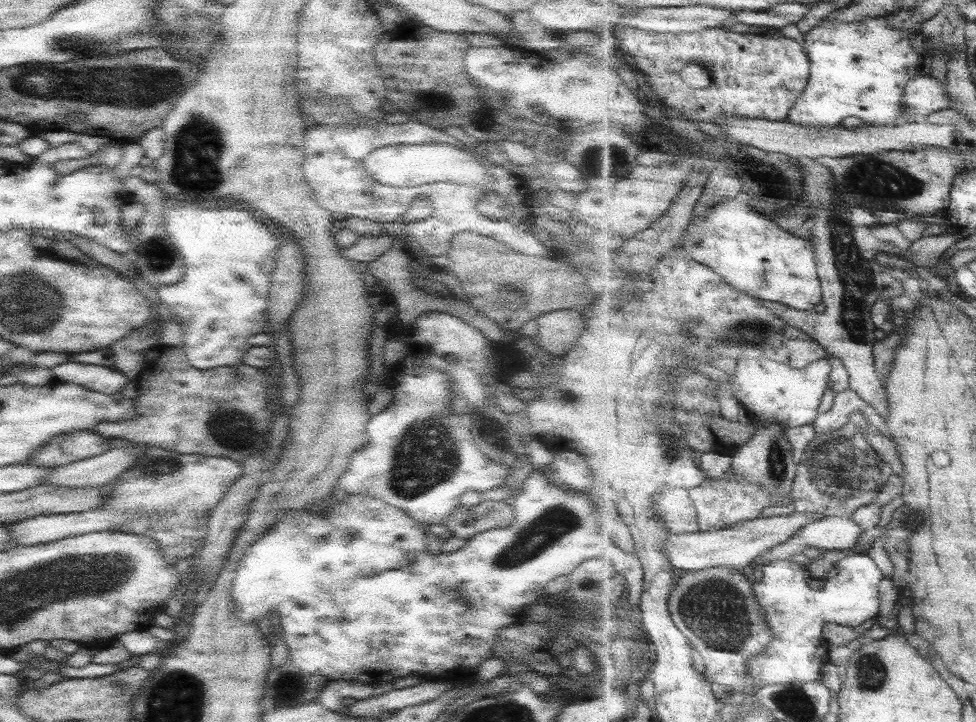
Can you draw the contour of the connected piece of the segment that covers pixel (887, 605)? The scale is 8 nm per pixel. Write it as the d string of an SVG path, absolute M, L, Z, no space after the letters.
M886 578L881 584L881 608L878 616L878 622L895 632L898 635L904 635L904 630L900 627L898 616L900 616L900 599L902 588L899 587L894 579Z

